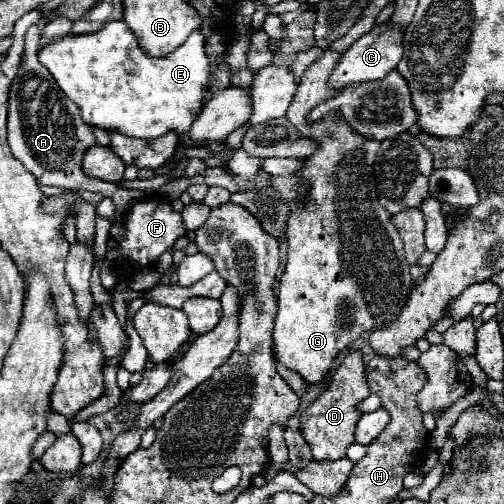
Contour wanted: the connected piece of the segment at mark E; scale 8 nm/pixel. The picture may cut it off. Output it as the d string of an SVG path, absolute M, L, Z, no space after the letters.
M119 20L119 22L105 24L105 28L95 34L63 36L51 42L39 52L39 62L51 72L51 76L55 78L57 86L65 92L65 96L71 98L75 104L79 104L81 116L89 126L97 126L107 132L119 132L133 138L147 138L147 140L159 138L165 132L175 132L181 144L203 146L211 150L213 156L221 154L223 148L227 146L225 140L205 140L203 144L199 144L197 140L189 138L191 124L199 116L205 104L205 92L209 88L209 74L211 74L211 62L205 54L205 40L201 30L193 32L193 36L189 36L189 40L169 56L149 58L145 56L145 52L137 48L137 36L133 36L129 32L129 26L123 20Z

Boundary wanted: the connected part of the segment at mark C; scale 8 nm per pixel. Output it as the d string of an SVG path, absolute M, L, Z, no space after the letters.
M389 24L383 26L375 26L369 34L361 36L337 62L333 74L329 76L329 88L345 88L351 84L359 84L359 82L371 82L371 80L381 80L385 78L391 70L397 68L397 62L401 60L401 44L403 34L399 28L391 28Z

